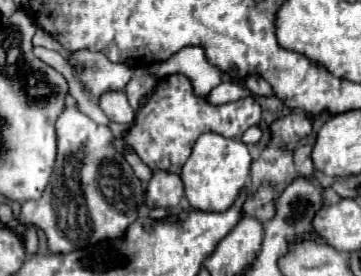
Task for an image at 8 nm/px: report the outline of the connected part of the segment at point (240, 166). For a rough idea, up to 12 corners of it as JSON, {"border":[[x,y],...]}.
{"border":[[203,133],[181,169],[193,209],[221,213],[249,181],[241,139]]}

